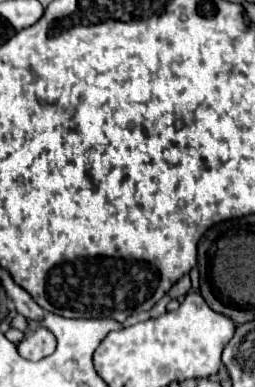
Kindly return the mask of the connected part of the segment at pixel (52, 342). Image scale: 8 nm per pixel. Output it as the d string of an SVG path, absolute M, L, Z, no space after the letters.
M40 326L40 328L28 332L16 344L16 348L18 348L18 354L26 360L42 360L56 350L56 338L48 328Z

